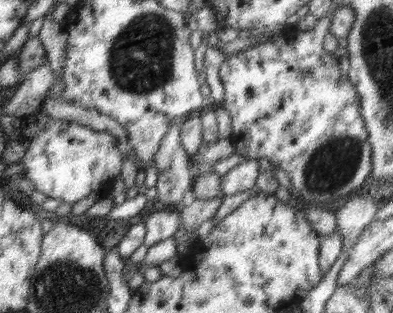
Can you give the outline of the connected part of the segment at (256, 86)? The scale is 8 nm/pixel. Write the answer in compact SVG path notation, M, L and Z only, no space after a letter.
M333 4L331 9L328 10L326 16L319 18L316 26L313 30L300 30L298 34L290 34L285 36L280 34L265 42L258 42L248 48L248 50L242 50L238 54L227 57L219 68L220 81L224 85L224 101L222 107L228 110L232 118L232 133L229 139L232 141L235 153L242 156L242 160L248 159L260 159L266 158L272 165L284 170L288 176L290 176L290 184L294 186L298 191L300 200L305 202L332 202L332 200L338 200L338 198L344 198L348 194L352 194L357 189L360 189L366 181L369 181L371 174L371 154L369 142L367 141L367 132L365 131L365 124L363 118L359 114L359 95L356 93L354 86L350 84L347 76L344 76L340 71L339 57L335 53L330 53L324 50L324 36L328 35L330 22L332 22L332 16L338 9L337 4Z

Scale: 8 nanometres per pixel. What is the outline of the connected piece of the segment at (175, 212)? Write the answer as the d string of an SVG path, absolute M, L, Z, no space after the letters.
M180 207L165 208L150 214L144 222L146 234L143 244L150 247L162 240L172 238L179 230L180 215Z

